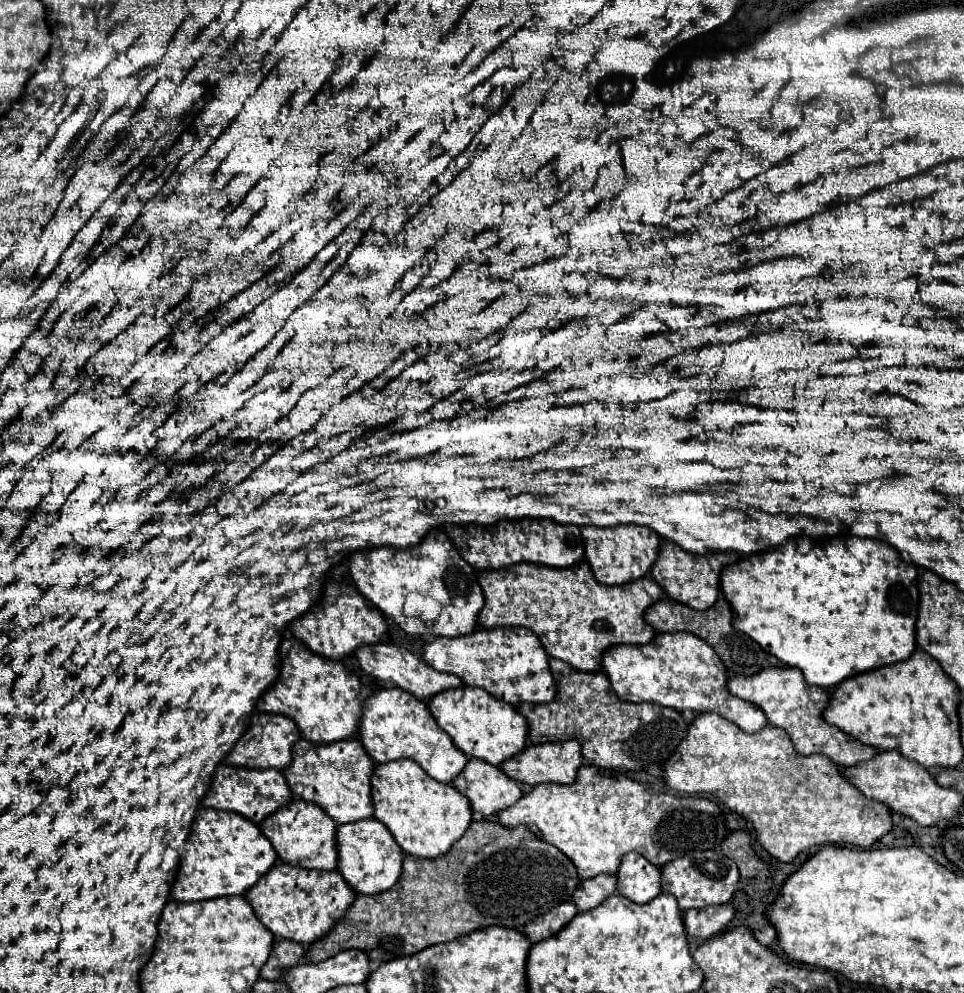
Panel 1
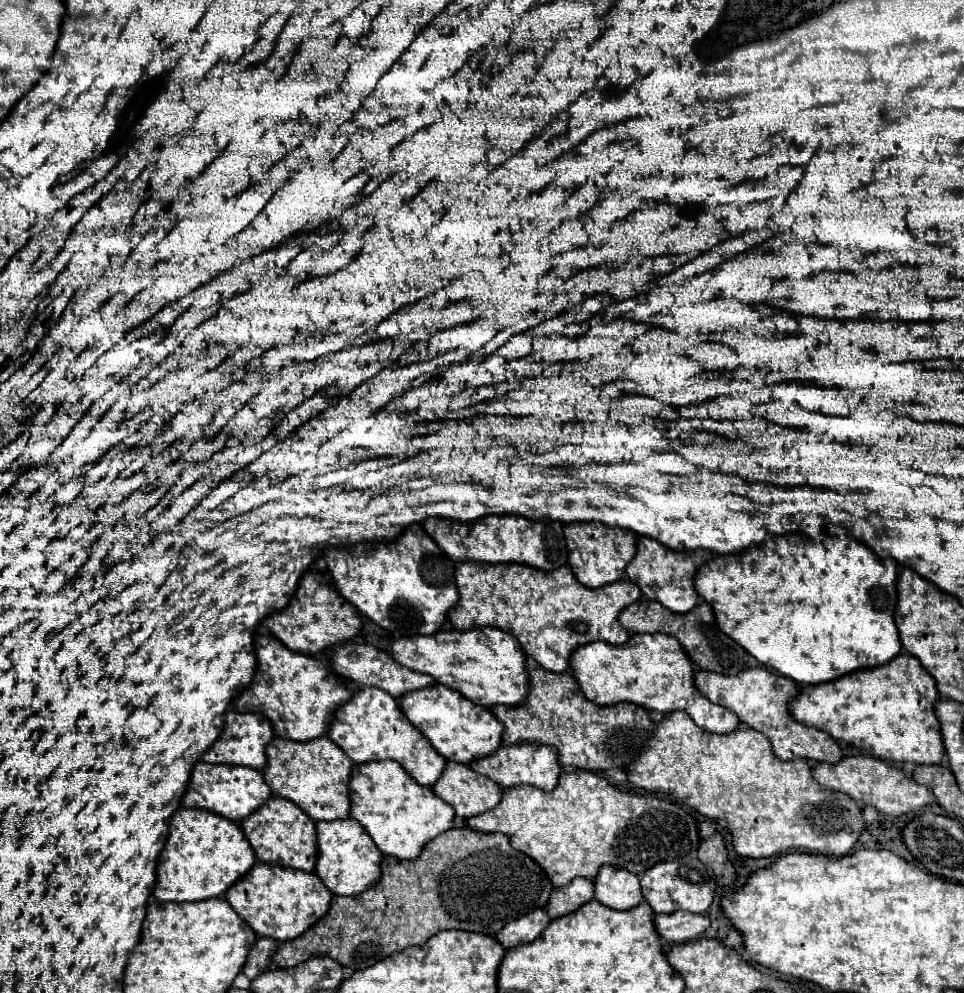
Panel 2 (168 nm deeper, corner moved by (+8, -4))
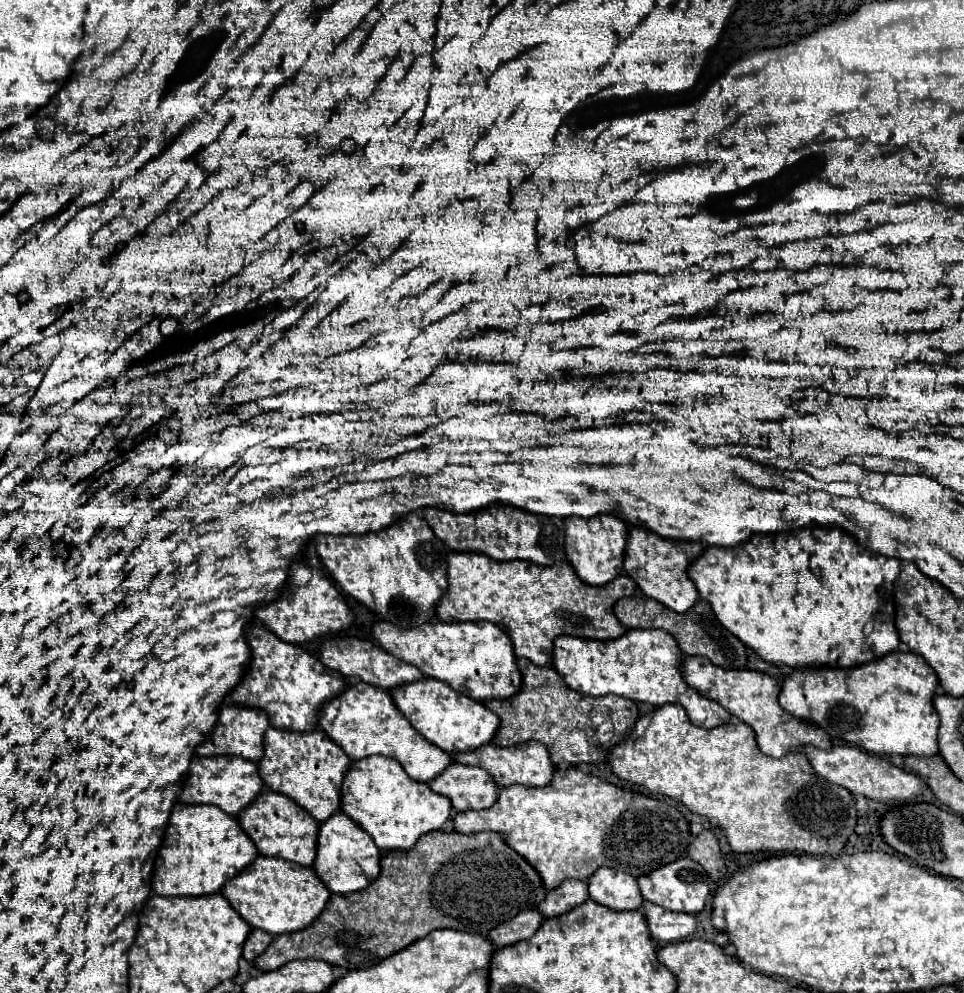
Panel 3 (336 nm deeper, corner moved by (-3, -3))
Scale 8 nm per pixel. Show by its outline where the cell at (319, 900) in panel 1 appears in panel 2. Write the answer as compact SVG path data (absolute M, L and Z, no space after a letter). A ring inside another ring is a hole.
M255 863L253 869L239 879L227 893L229 905L239 913L243 921L261 937L271 937L275 941L297 939L301 931L313 927L313 923L329 911L329 899L333 893L319 881L315 873L297 871L291 867L271 865L271 863Z

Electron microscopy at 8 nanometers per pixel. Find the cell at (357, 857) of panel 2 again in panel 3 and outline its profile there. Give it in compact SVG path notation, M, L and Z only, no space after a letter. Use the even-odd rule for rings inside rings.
M336 812L320 824L312 870L332 894L350 894L362 890L380 874L380 850L356 822L348 820L342 812Z

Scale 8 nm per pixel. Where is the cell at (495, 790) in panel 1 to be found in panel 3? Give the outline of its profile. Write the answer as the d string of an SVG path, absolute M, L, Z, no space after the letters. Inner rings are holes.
M456 762L438 774L438 778L430 780L428 786L436 794L446 796L456 812L484 810L490 808L498 798L498 786L492 778L488 778L486 770Z

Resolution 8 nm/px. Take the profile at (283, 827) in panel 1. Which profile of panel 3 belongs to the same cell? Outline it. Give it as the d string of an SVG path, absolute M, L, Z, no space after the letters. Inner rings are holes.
M262 788L256 800L238 814L238 822L248 838L252 838L262 856L276 856L302 866L312 866L316 858L318 822L304 808L296 806L294 800L284 798L284 794Z

